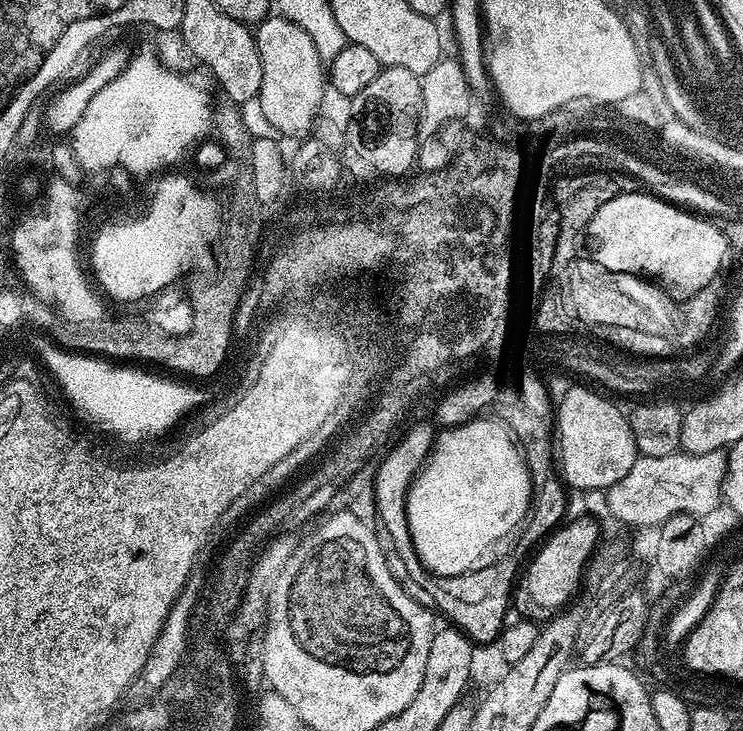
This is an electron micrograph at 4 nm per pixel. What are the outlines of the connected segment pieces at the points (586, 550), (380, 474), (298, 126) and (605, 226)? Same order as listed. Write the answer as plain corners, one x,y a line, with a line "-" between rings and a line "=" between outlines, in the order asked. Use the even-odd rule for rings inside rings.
580,514
569,524
564,524
540,549
524,572
524,588
528,596
540,608
560,610
573,603
572,595
579,590
586,576
586,569
598,547
600,540
599,519
=
428,422
416,423
407,429
391,450
381,459
374,482
375,519
380,519
404,572
449,616
451,623
465,633
477,645
488,644
499,637
508,612
508,599
512,596
512,579
516,576
516,564
512,560
493,562
477,572
461,576
435,576
420,561
414,550
414,542
408,525
408,491
420,469
428,463
434,447
434,431
=
279,14
265,16
255,25
254,35
258,58
262,62
262,86
258,97
260,112
273,128
273,133
288,136
284,138
303,137
303,132
311,129
318,115
316,107
324,100
324,88
326,92
326,68
314,50
314,42
310,42
310,36
302,26
294,26
294,22
=
621,191
620,195
606,200
593,215
590,248
596,251
592,251
595,263
608,271
632,273
635,276
651,278
672,290
681,288
684,292
696,294
700,288
715,281
719,277
720,267
725,267
726,264
722,258
722,242
716,232
710,230
713,221
703,215
693,214
675,203
669,203
659,195
641,191

